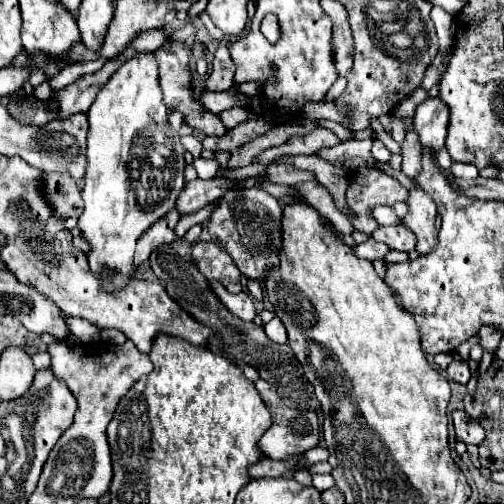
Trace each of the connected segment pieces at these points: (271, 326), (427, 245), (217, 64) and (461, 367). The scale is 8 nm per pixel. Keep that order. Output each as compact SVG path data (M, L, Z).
M278 318L270 320L270 322L264 326L264 332L266 332L266 336L268 336L272 342L276 342L276 344L286 344L286 328L284 328L284 324L282 324Z
M416 184L414 190L408 194L408 214L404 218L404 224L416 234L418 244L416 250L420 256L430 254L434 246L438 244L438 230L434 228L434 216L436 216L436 204L434 200Z
M224 35L216 54L214 54L212 72L210 72L208 80L206 80L206 90L208 92L224 92L234 84L234 64L230 62L230 54L226 50L226 43L229 40L230 36Z
M454 360L446 368L446 372L448 372L448 378L454 380L454 382L458 382L458 384L468 384L468 380L470 380L470 370L468 370L468 364L466 362Z

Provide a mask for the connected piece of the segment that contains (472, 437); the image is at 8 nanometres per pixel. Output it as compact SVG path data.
M453 410L451 416L458 440L462 440L464 444L482 444L484 428L476 420L468 418L468 414L460 410Z

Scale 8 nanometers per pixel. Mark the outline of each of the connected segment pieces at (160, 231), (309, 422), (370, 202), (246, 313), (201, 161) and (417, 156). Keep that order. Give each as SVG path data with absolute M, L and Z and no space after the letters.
M170 210L166 216L162 216L158 222L154 222L154 226L150 226L150 230L146 230L142 234L142 238L138 238L136 252L134 252L134 266L140 266L142 262L146 262L150 252L156 246L176 240L172 228L176 226L178 220L180 220L180 214L176 210Z
M258 378L254 384L256 384L256 390L260 392L262 400L266 402L266 406L272 414L272 426L264 432L264 436L258 442L258 448L264 452L264 456L278 460L278 458L284 458L284 456L290 456L290 454L300 454L300 452L306 452L306 450L314 448L318 444L316 412L312 412L312 410L292 410L292 408L284 406L284 402L276 394L276 388L262 378Z
M358 168L350 172L348 188L346 188L346 216L350 218L354 230L372 234L378 228L376 218L372 216L372 208L376 206L394 206L396 202L406 200L406 190L400 182L378 168Z
M210 282L210 290L214 290L214 294L218 294L218 300L238 318L242 318L244 322L252 322L256 318L256 306L252 302L252 298L246 292L238 292L238 294L230 294L220 282Z
M196 158L194 168L198 172L198 178L214 178L218 172L218 162L214 158Z
M406 122L406 128L408 128L408 134L406 134L406 140L402 142L402 172L408 178L416 180L418 170L422 170L422 166L420 166L422 146L418 146L420 142L418 142L418 136L414 134L412 122Z

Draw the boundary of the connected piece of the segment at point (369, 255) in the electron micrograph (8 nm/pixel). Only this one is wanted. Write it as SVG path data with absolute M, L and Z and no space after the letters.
M372 236L364 242L364 244L358 244L356 248L354 248L354 252L356 252L356 256L360 256L360 258L366 258L366 260L376 260L376 258L384 258L384 254L386 252L390 252L390 248L386 246L386 244L382 244L382 242L376 242Z

